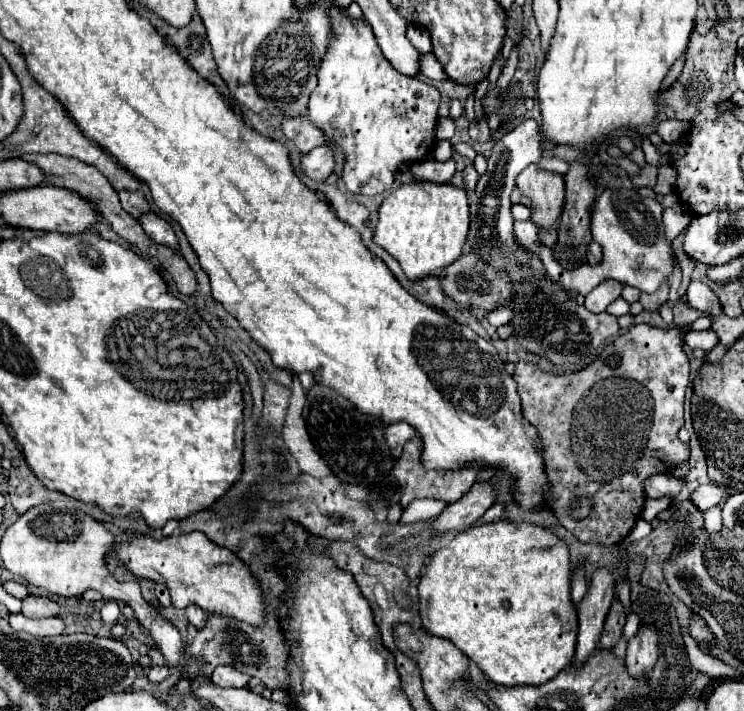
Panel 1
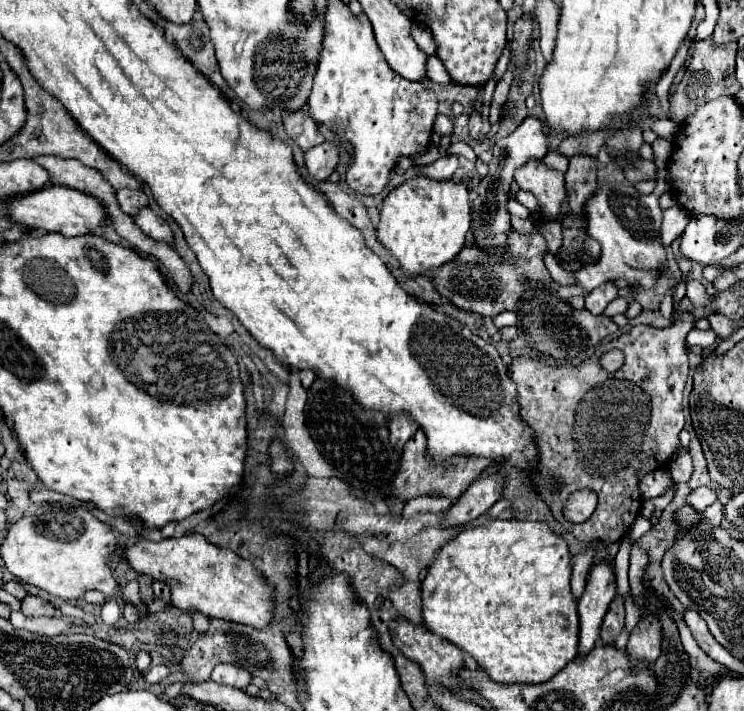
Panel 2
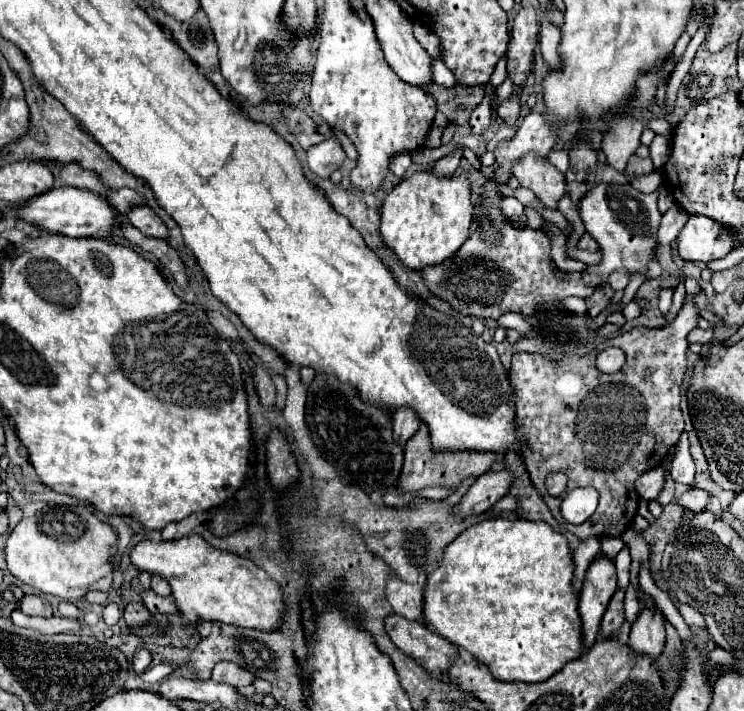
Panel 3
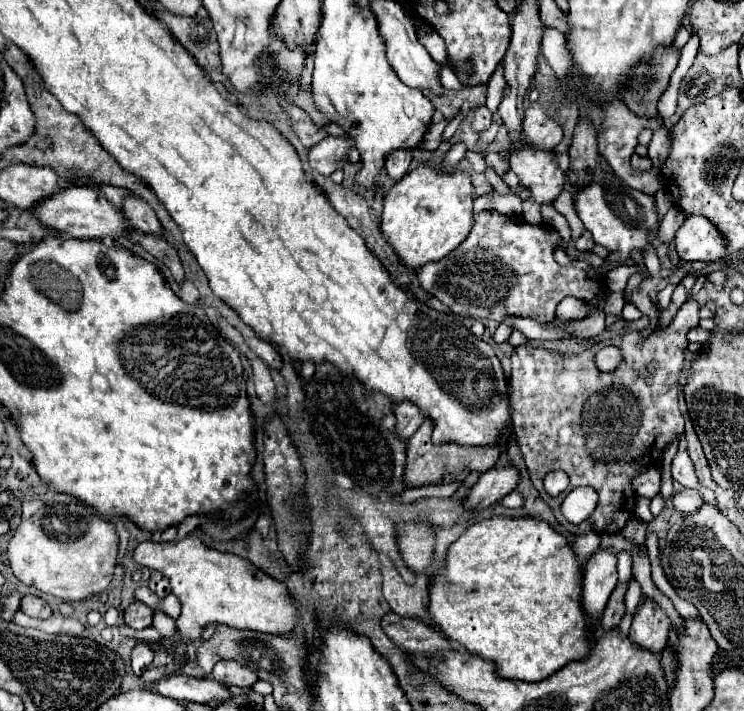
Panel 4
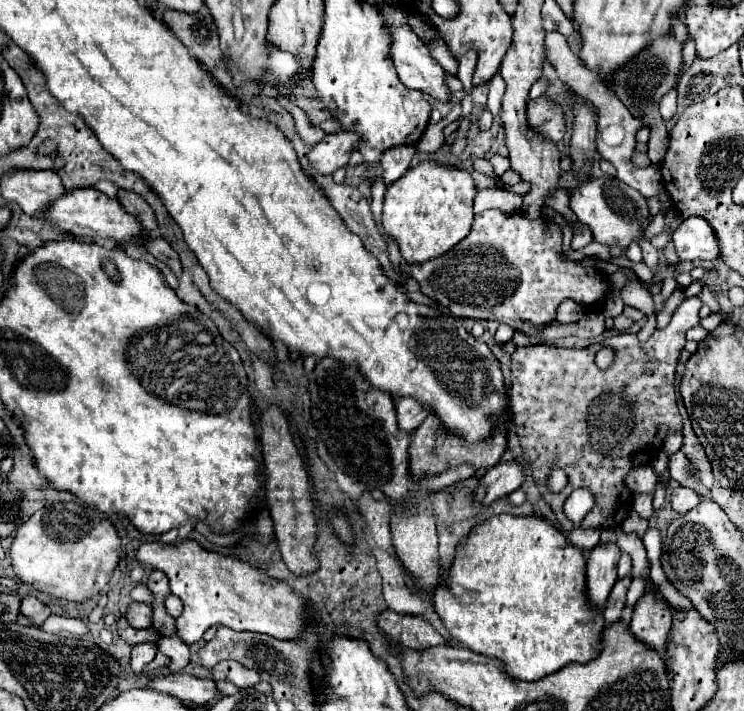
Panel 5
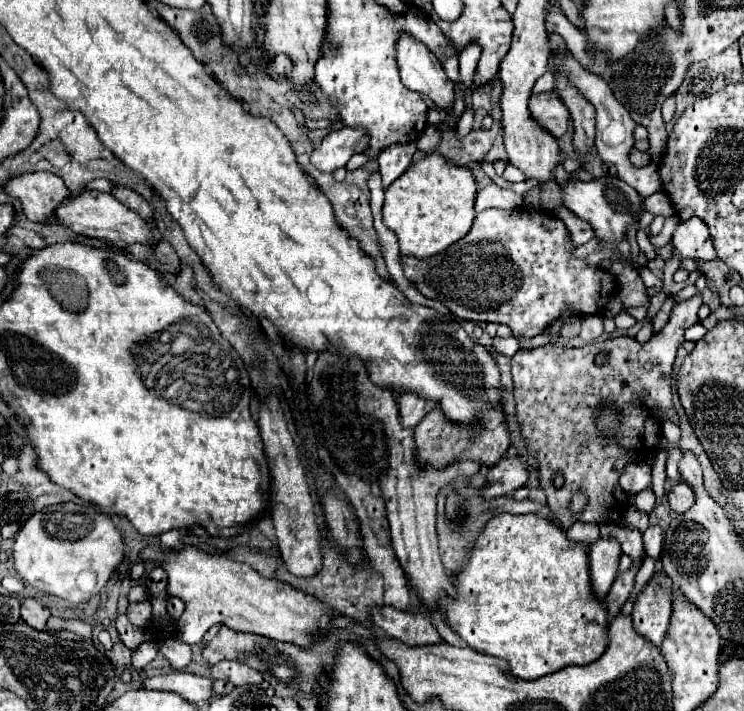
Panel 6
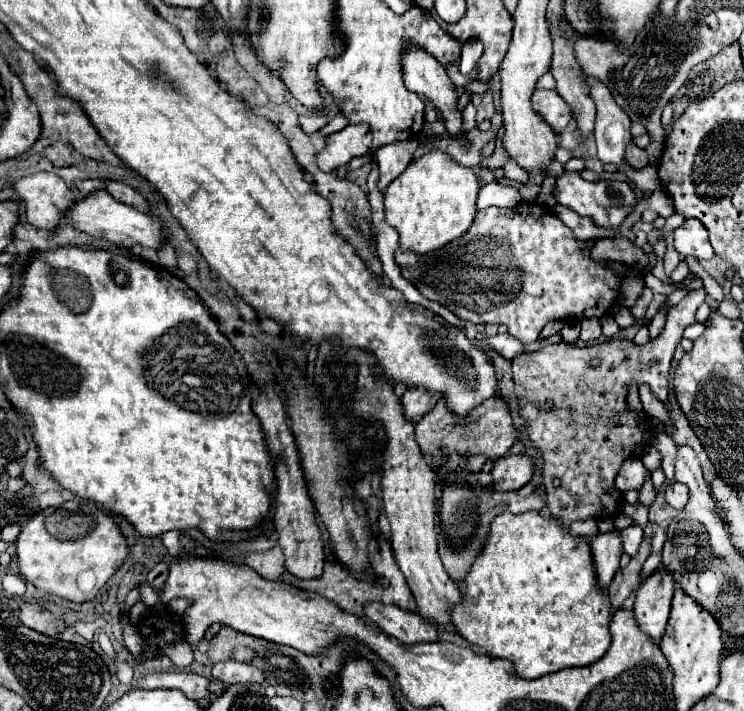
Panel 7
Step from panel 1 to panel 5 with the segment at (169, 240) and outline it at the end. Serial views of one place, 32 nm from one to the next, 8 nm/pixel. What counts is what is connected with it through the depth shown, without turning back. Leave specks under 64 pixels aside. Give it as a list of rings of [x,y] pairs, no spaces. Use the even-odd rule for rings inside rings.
[[[120,188],[118,190],[118,200],[120,200],[120,204],[124,204],[124,208],[128,208],[128,212],[136,212],[136,216],[140,216],[144,220],[144,228],[148,228],[148,232],[158,228],[154,212],[152,212],[152,208],[148,206],[148,202],[142,196],[134,194],[132,190]]]

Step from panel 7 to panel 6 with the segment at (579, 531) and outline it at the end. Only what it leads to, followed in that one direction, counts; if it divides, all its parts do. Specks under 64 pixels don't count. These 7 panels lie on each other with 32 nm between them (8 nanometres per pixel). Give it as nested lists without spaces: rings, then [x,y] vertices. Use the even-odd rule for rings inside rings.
[[[576,521],[567,531],[567,536],[575,542],[590,545],[600,537],[599,526]]]

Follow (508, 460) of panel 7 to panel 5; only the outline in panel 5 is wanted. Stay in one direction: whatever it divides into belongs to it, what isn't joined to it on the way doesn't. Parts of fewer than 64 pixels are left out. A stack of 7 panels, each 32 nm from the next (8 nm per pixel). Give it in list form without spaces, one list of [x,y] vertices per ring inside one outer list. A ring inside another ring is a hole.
[[[498,462],[496,466],[492,466],[486,476],[482,478],[482,484],[476,490],[476,502],[482,500],[482,504],[490,504],[496,498],[508,496],[512,494],[516,488],[522,486],[526,474],[524,468],[516,462]]]

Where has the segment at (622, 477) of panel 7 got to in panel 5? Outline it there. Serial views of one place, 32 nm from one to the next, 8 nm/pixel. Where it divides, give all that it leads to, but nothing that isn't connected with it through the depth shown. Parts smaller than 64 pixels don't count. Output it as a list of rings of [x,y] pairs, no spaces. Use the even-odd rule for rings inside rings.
[[[652,466],[632,468],[632,470],[628,472],[628,476],[624,476],[624,486],[626,486],[632,494],[654,492],[654,484],[656,484],[656,476],[654,476]]]

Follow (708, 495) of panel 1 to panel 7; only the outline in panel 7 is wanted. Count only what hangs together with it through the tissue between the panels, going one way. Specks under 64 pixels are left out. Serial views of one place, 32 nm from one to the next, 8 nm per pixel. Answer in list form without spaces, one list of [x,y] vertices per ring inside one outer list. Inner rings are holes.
[[[672,482],[664,490],[664,498],[666,498],[666,502],[670,506],[674,506],[676,510],[680,510],[688,502],[688,488],[684,488],[684,484],[680,484],[680,482]]]

